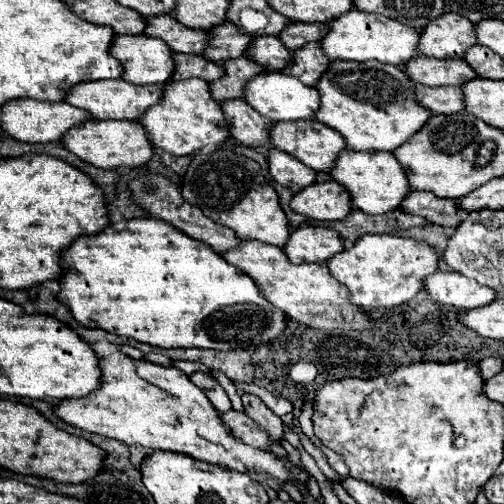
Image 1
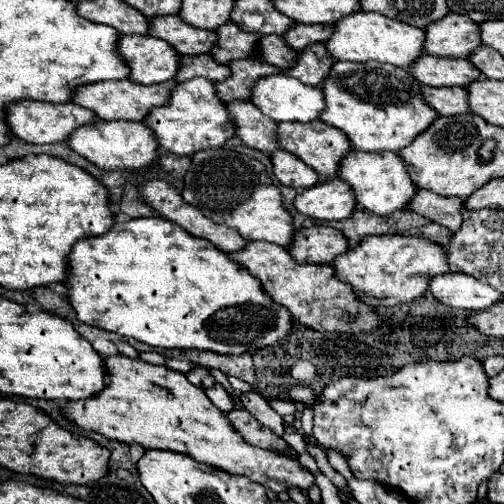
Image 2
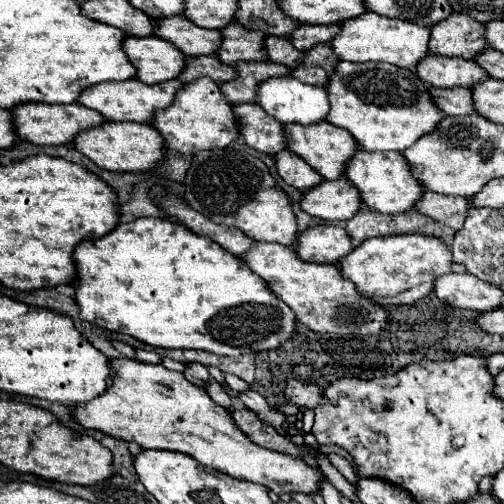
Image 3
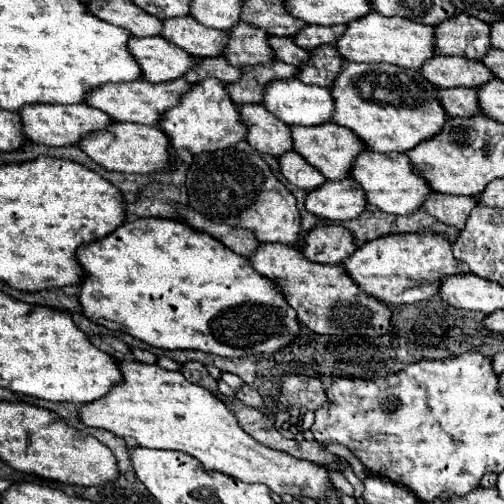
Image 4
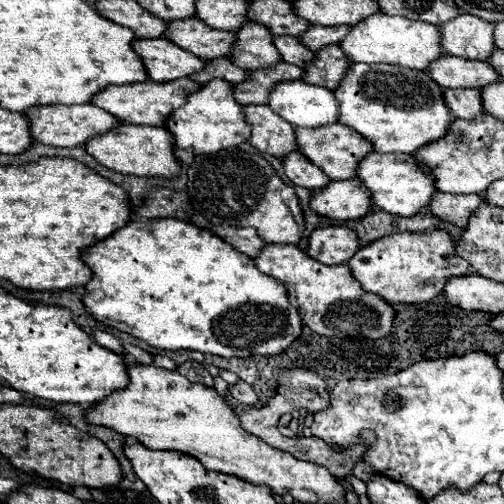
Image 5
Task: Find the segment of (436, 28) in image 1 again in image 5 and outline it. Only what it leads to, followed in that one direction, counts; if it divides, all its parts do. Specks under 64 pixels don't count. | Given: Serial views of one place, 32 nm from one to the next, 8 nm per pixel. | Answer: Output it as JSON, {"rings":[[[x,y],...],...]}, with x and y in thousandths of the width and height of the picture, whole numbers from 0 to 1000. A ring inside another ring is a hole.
{"rings":[[[913,28],[909,36],[873,52],[877,95],[897,111],[968,119],[984,95],[984,87],[976,87],[980,52],[980,44],[952,40],[948,32]]]}

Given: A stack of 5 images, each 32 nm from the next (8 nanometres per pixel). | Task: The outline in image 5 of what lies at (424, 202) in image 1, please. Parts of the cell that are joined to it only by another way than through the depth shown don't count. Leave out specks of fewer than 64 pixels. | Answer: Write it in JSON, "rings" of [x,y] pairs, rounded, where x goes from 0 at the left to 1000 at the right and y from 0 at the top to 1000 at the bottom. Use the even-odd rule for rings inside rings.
{"rings":[[[865,381],[857,393],[857,405],[849,409],[857,425],[865,425],[873,437],[893,440],[909,452],[925,452],[937,421],[960,405],[960,393],[952,385],[881,385]]]}

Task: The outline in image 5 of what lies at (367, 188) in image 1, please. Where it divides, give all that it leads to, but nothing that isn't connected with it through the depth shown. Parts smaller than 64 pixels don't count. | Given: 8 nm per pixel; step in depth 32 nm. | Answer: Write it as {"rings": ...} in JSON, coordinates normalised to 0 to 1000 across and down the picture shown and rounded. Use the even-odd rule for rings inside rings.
{"rings":[[[734,302],[710,329],[710,353],[722,361],[722,369],[738,381],[742,409],[790,425],[790,429],[821,429],[849,413],[857,401],[857,389],[865,385],[865,369],[857,365],[857,349],[841,341],[821,317],[821,310],[802,306],[754,306]]]}

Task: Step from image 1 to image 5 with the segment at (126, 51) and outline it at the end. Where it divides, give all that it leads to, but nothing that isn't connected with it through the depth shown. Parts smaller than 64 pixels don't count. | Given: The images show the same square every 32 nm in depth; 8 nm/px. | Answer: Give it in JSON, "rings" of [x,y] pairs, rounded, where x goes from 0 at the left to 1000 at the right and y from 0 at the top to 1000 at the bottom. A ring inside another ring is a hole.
{"rings":[[[270,75],[266,99],[278,103],[278,115],[294,139],[298,159],[337,163],[349,155],[377,151],[397,143],[409,123],[381,103],[365,103],[353,87],[341,87],[333,75]]]}

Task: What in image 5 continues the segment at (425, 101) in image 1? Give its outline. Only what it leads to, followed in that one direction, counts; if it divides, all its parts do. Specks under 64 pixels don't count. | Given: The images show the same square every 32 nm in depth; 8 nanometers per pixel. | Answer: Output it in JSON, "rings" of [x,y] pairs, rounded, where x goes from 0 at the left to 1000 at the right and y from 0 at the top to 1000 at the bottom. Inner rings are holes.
{"rings":[[[921,175],[881,179],[881,194],[905,234],[937,238],[937,234],[960,226],[956,190],[952,190],[952,179],[944,179],[944,175],[937,175],[937,179],[921,179]]]}

